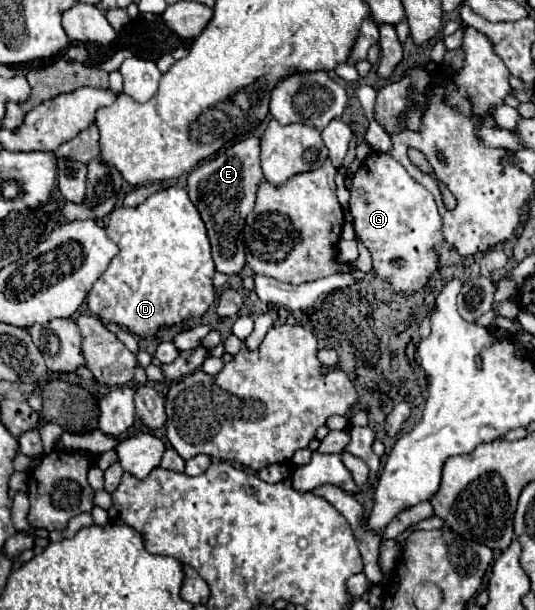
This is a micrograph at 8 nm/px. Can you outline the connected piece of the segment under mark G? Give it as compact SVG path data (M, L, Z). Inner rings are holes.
M373 151L363 161L361 169L353 177L353 185L351 185L351 207L349 207L349 211L353 215L355 237L371 253L375 277L379 281L391 285L391 289L397 295L413 295L413 293L421 291L427 285L427 281L431 279L431 275L439 267L437 249L445 241L443 239L443 219L441 219L441 215L437 211L437 205L433 201L433 195L423 185L415 183L415 179L411 179L411 175L407 173L407 169L399 161L395 161L391 155Z

